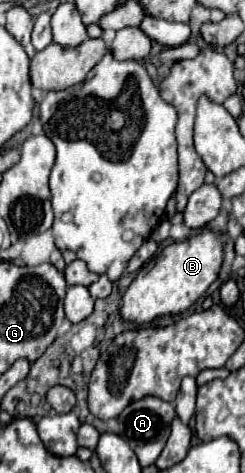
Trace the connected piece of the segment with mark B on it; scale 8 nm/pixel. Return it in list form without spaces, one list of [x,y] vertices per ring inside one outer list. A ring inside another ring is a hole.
[[[204,229],[186,241],[170,243],[160,255],[154,257],[154,261],[138,271],[136,279],[122,295],[120,317],[138,325],[150,325],[156,317],[170,317],[186,311],[216,281],[222,257],[224,249],[220,235],[210,229]]]

